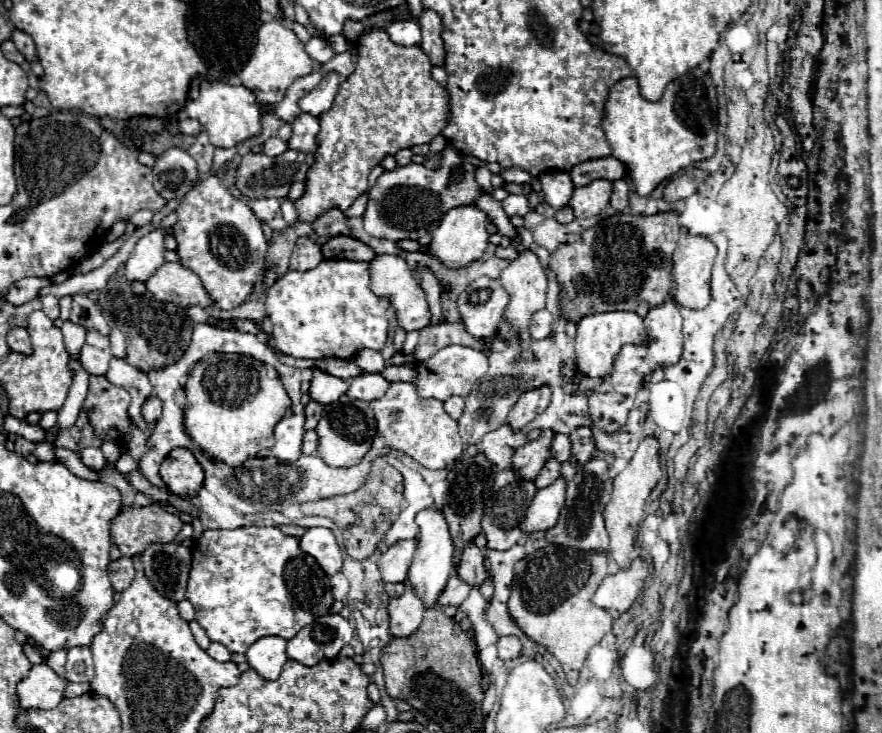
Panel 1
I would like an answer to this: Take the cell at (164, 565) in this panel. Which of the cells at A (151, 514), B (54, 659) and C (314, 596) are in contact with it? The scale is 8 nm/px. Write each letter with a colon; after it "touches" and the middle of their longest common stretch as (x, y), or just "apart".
A: touches (153, 543)
B: apart
C: touches (189, 572)

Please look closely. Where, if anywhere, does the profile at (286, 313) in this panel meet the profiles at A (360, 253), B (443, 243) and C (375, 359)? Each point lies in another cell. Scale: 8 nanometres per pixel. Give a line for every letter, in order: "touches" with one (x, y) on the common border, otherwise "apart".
A: touches (347, 259)
B: apart
C: touches (364, 348)

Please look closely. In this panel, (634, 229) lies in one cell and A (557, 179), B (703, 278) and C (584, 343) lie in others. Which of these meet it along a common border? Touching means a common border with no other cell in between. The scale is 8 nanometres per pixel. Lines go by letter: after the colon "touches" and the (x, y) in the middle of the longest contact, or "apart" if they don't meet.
A: apart
B: touches (674, 250)
C: touches (611, 311)

